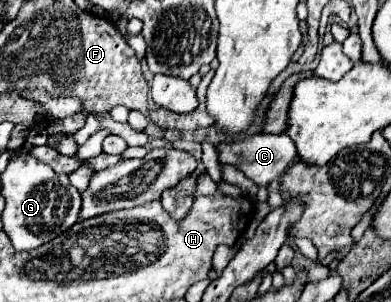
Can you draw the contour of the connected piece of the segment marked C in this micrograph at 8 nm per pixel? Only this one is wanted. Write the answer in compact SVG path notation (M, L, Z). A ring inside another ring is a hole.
M257 133L257 135L245 137L243 141L219 145L217 149L219 149L219 161L221 163L239 167L249 179L259 185L257 194L259 202L268 200L267 184L272 180L279 179L283 175L283 171L287 171L287 167L291 167L291 163L297 161L297 147L295 147L293 139L289 139L287 133L279 133L279 135Z

